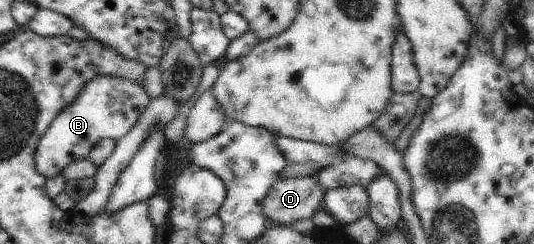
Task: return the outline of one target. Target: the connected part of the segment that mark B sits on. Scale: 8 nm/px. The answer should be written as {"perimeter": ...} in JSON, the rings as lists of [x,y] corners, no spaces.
{"perimeter":[[[111,75],[95,77],[81,89],[79,97],[71,105],[58,112],[53,123],[41,136],[35,149],[37,173],[46,178],[55,177],[73,161],[87,158],[89,151],[101,139],[110,137],[117,142],[135,127],[135,123],[151,101],[140,82],[117,79]]]}

